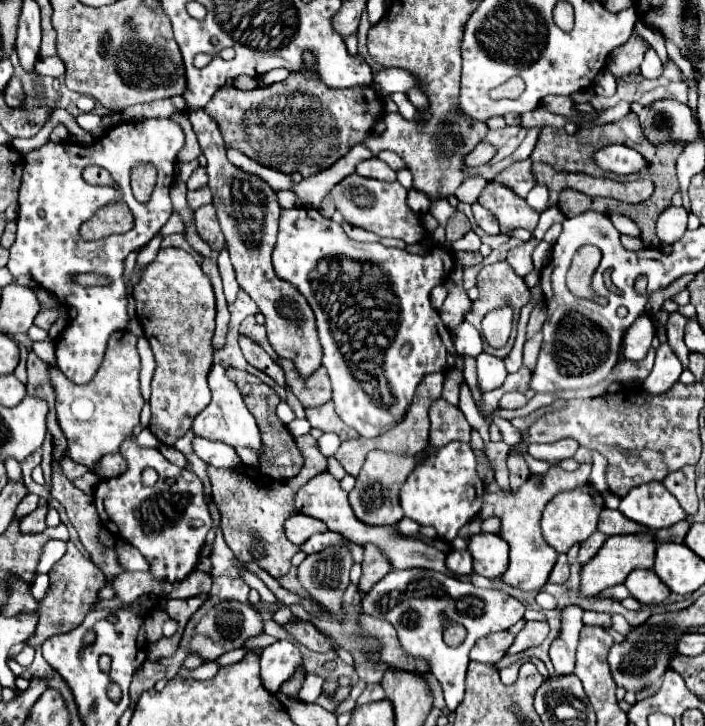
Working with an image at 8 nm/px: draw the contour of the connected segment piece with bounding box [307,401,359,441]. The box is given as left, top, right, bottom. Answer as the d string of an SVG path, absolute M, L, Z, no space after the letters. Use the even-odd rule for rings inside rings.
M333 401L325 403L325 405L319 405L319 407L313 407L313 409L307 409L307 419L311 423L311 427L315 429L321 429L323 433L337 433L341 441L349 441L349 439L357 439L359 433L351 427L347 427L335 413L333 409Z

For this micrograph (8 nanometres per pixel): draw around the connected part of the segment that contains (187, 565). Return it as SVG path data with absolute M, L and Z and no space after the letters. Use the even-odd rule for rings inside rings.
M135 435L127 437L121 443L119 453L127 459L129 469L121 477L107 479L107 495L99 503L99 519L103 525L117 537L125 539L137 547L143 557L151 563L151 575L167 581L185 579L199 561L199 551L205 543L205 535L211 529L211 515L207 509L207 497L199 477L187 469L179 469L169 463L159 449L141 447L135 441ZM151 467L159 473L159 479L153 487L141 485L141 473ZM191 519L201 519L203 527L189 527Z

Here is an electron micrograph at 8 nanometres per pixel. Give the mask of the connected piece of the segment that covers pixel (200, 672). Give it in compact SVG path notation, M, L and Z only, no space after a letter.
M203 663L201 667L193 669L193 671L187 671L187 669L181 669L179 671L179 677L189 677L189 679L213 679L219 671L219 663Z

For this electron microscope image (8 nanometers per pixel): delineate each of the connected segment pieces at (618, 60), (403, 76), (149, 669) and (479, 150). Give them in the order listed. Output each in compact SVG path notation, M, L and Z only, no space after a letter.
M631 37L625 45L621 45L621 49L615 49L609 55L607 69L615 77L623 77L625 73L631 73L633 69L639 69L645 51L647 51L647 43L637 39L637 37Z
M383 67L373 81L384 91L385 96L395 92L406 93L413 87L419 87L417 79L411 73L403 69L393 69L393 67Z
M147 661L141 665L141 669L137 669L137 673L133 675L131 681L131 701L135 703L139 699L139 695L145 689L151 689L159 679L165 679L165 667L163 665L147 665Z
M481 141L481 143L465 157L465 163L467 163L467 167L479 167L479 165L485 165L485 163L489 163L489 161L495 157L495 153L497 153L497 149L495 149L493 145Z

